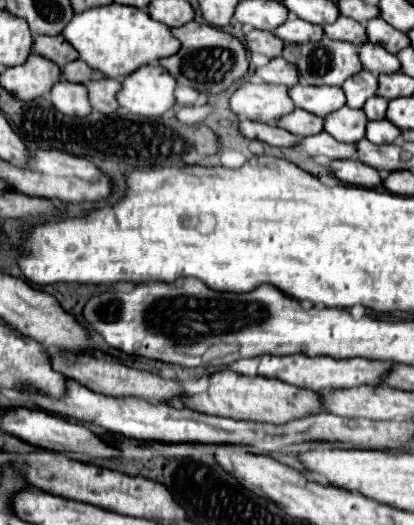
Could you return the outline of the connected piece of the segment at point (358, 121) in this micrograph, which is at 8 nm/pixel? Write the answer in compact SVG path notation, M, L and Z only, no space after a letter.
M343 106L337 112L331 112L325 118L325 132L329 132L339 142L357 142L365 138L365 126L367 116L361 110L353 110L349 106Z

